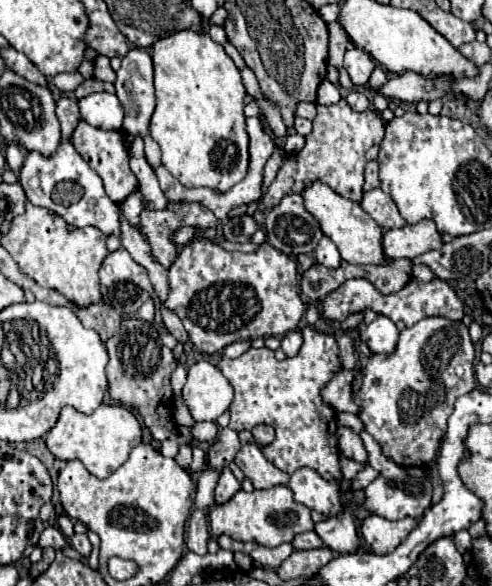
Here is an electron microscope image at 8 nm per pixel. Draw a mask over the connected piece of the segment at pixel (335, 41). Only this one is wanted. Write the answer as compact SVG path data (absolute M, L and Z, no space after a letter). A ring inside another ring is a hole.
M330 22L328 30L330 30L328 62L340 70L342 68L342 58L344 58L344 52L346 52L346 44L348 44L348 36L338 22Z

